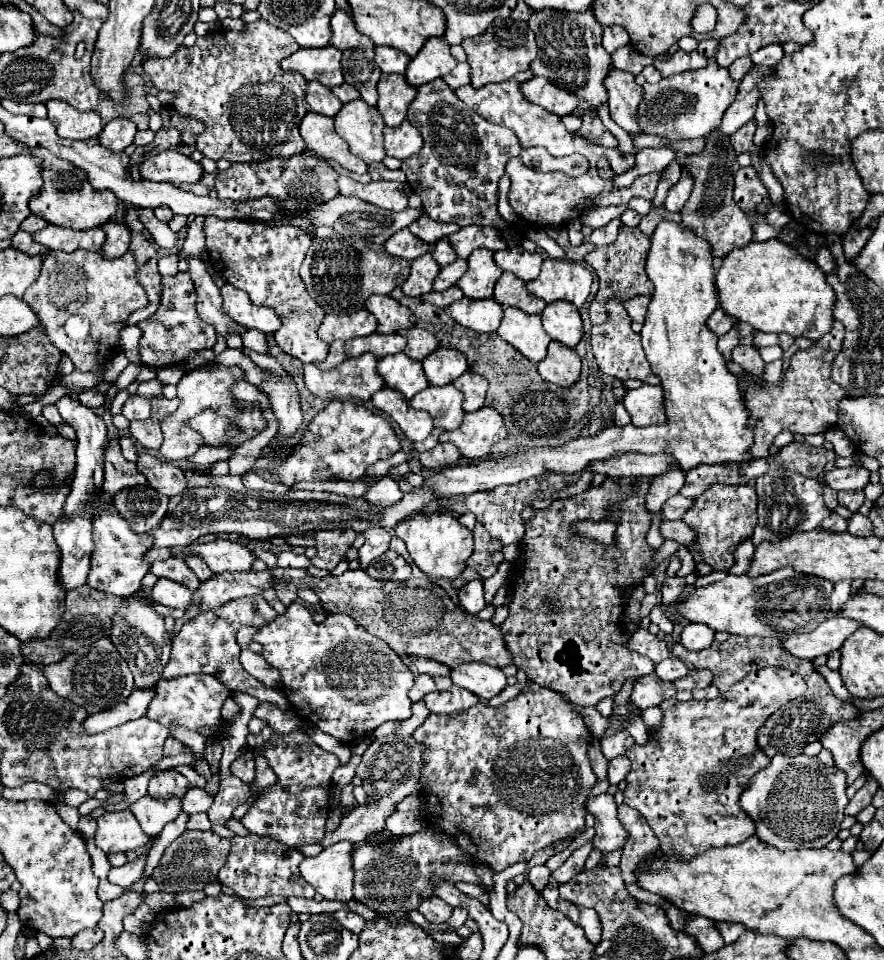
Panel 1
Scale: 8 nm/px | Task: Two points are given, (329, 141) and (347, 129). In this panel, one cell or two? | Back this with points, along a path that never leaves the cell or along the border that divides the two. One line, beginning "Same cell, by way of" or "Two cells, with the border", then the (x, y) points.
Two cells, with the border (334, 118), (336, 133), (346, 141), (350, 151), (356, 157), (365, 161), (367, 165)

